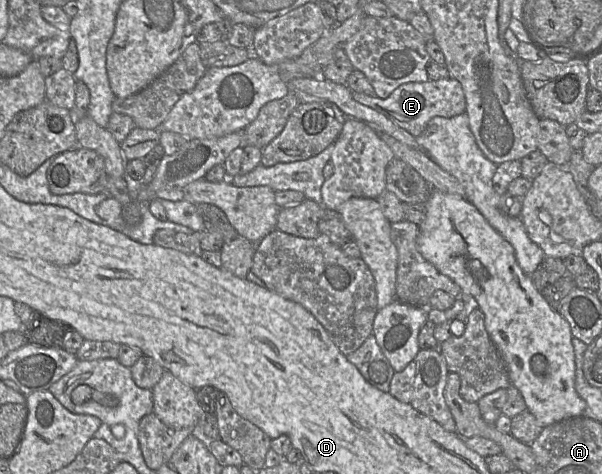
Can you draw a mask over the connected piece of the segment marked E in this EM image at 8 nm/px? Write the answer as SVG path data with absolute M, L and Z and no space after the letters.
M453 78L402 84L385 99L359 92L352 92L352 96L357 102L382 113L414 137L418 137L434 117L452 118L466 112L464 91L461 84Z

